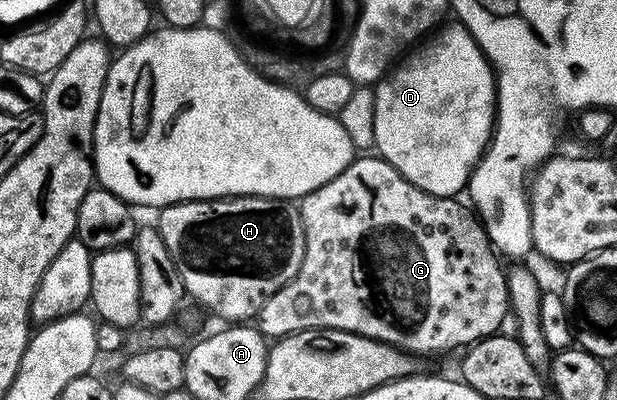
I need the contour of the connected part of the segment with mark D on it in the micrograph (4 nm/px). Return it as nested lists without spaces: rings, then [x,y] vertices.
[[[453,22],[450,28],[443,28],[426,46],[425,52],[415,53],[406,68],[399,69],[394,76],[386,75],[376,85],[373,134],[376,151],[390,164],[394,164],[412,184],[433,196],[453,198],[458,195],[460,188],[462,191],[468,185],[475,165],[481,161],[489,146],[497,114],[497,86],[493,65],[481,51],[476,38],[466,35],[465,25]]]

